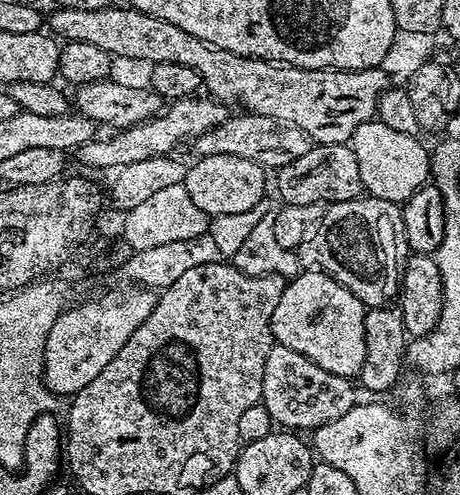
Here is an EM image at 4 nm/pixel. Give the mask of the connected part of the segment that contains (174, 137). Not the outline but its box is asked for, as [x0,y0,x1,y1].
[76,98,228,170]

